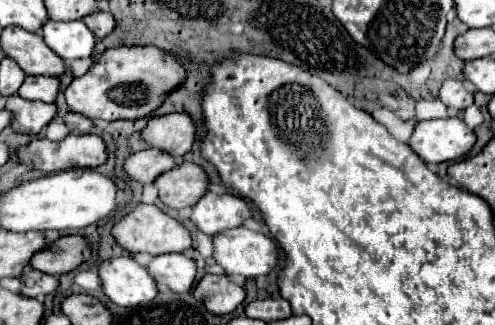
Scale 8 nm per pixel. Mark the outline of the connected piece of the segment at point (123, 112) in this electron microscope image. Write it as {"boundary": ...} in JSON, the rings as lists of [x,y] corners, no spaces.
{"boundary":[[[117,47],[107,49],[95,65],[83,75],[75,77],[65,89],[65,101],[73,113],[81,113],[89,119],[117,121],[139,119],[151,115],[171,89],[183,81],[185,69],[175,57],[161,59],[161,49],[151,47]]]}

